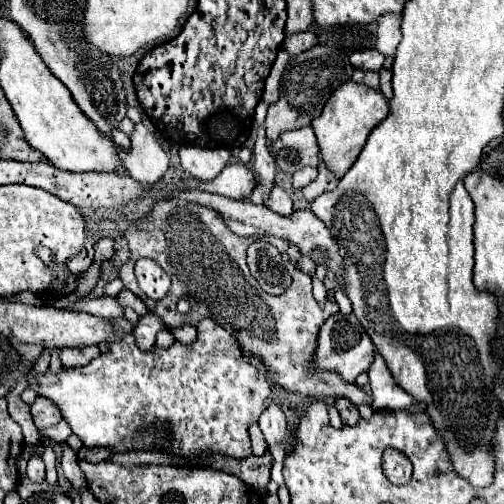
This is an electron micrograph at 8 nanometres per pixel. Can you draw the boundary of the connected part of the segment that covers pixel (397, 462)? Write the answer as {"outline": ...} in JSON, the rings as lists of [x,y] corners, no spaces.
{"outline":[[[385,449],[383,453],[383,473],[385,477],[395,483],[395,485],[403,485],[411,479],[411,461],[397,449]]]}

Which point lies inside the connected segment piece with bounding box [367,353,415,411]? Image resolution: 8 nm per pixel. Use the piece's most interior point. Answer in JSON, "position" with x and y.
{"position":[386,393]}

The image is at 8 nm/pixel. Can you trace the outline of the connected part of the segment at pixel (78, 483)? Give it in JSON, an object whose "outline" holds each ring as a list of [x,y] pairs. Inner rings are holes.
{"outline":[[[63,445],[63,455],[61,455],[61,469],[65,473],[65,477],[73,483],[75,489],[85,487],[85,475],[79,469],[79,461],[77,461],[77,451],[73,451],[69,445]]]}

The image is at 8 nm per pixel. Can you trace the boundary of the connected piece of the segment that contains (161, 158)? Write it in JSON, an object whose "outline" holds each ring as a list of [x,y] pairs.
{"outline":[[[135,123],[131,133],[131,151],[127,157],[123,157],[127,173],[141,183],[157,183],[163,179],[169,167],[167,159],[169,157],[153,133],[143,123]]]}

